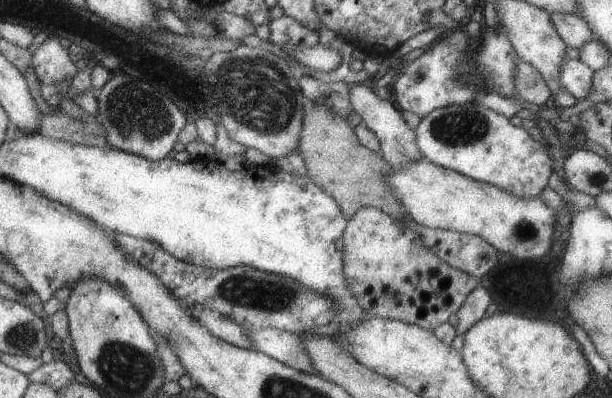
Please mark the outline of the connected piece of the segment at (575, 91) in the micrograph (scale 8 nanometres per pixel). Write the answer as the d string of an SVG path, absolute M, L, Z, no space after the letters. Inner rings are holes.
M566 58L563 61L561 82L563 89L569 91L578 101L587 99L593 84L594 70L582 60Z

